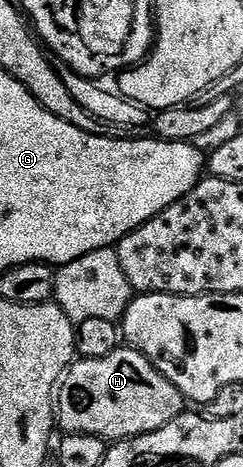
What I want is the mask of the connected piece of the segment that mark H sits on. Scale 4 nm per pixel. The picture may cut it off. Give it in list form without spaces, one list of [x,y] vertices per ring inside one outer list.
[[[132,347],[116,349],[107,359],[77,359],[69,366],[59,382],[55,393],[55,425],[62,434],[91,435],[101,437],[106,443],[125,441],[128,437],[147,435],[151,431],[159,431],[159,427],[167,427],[171,419],[186,412],[185,397],[147,358]]]

